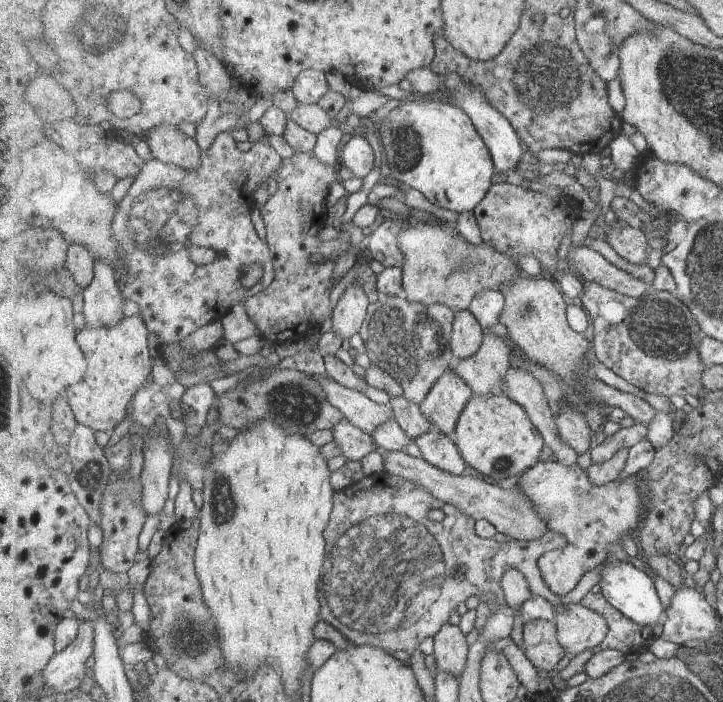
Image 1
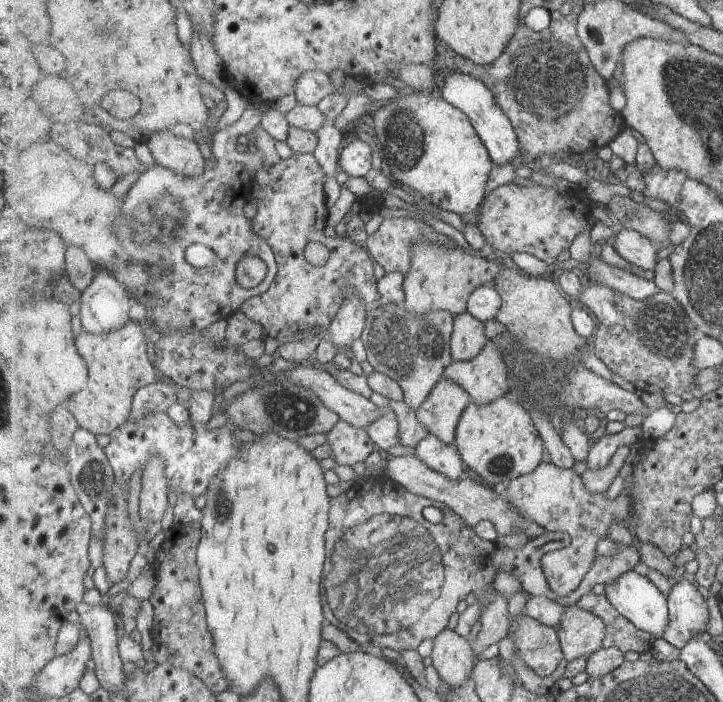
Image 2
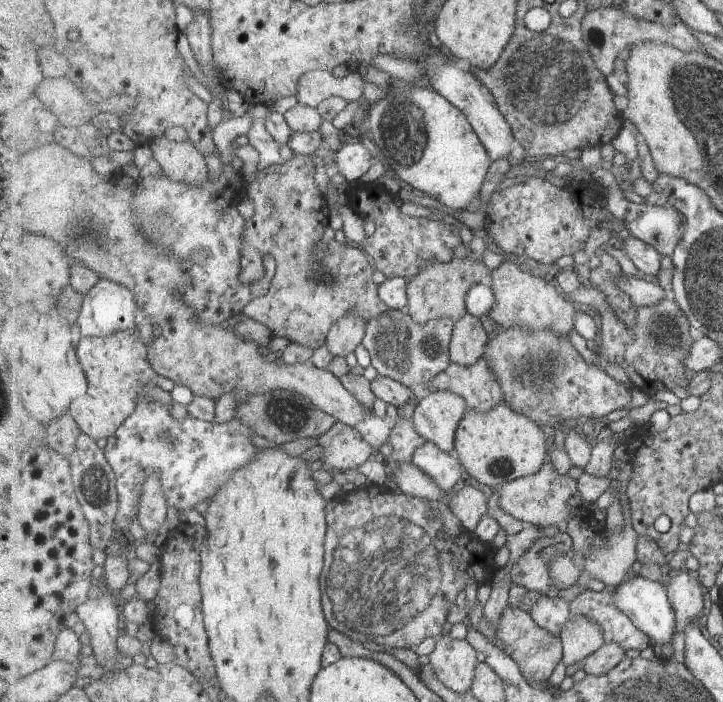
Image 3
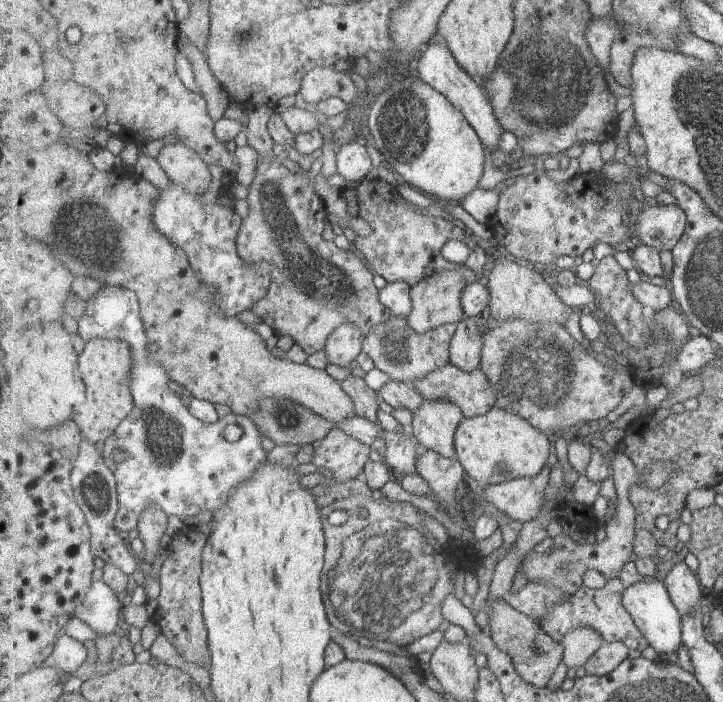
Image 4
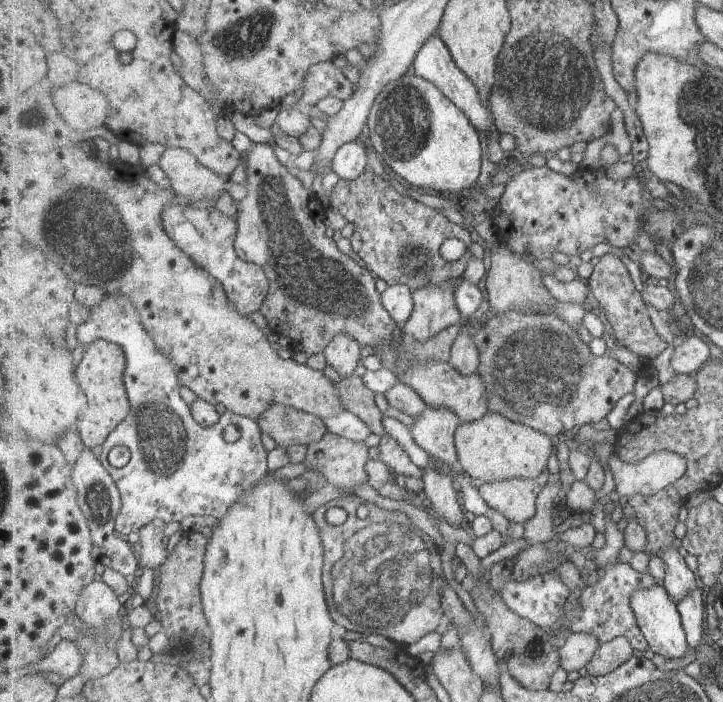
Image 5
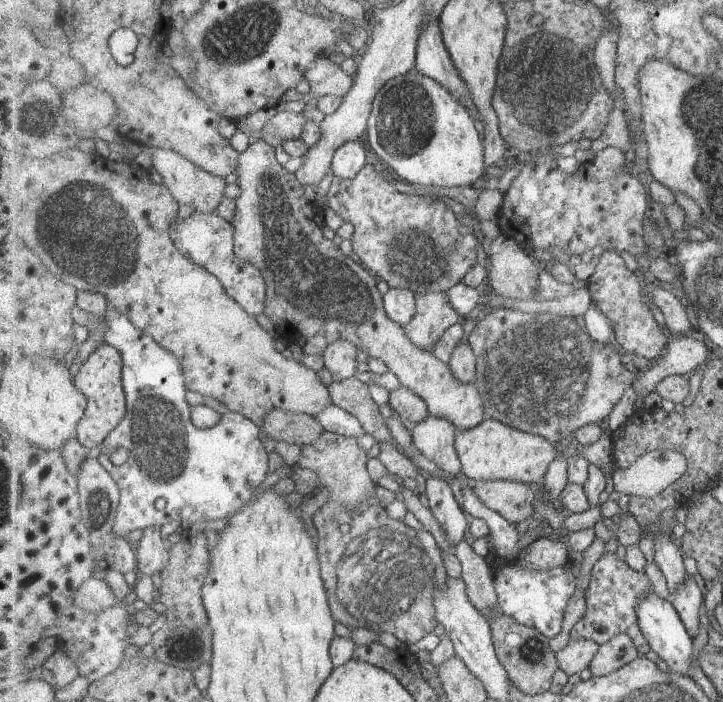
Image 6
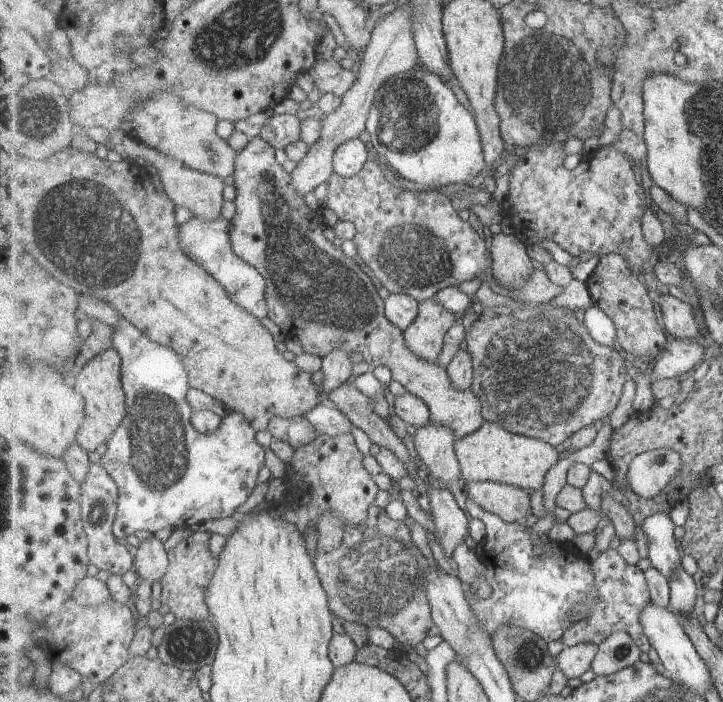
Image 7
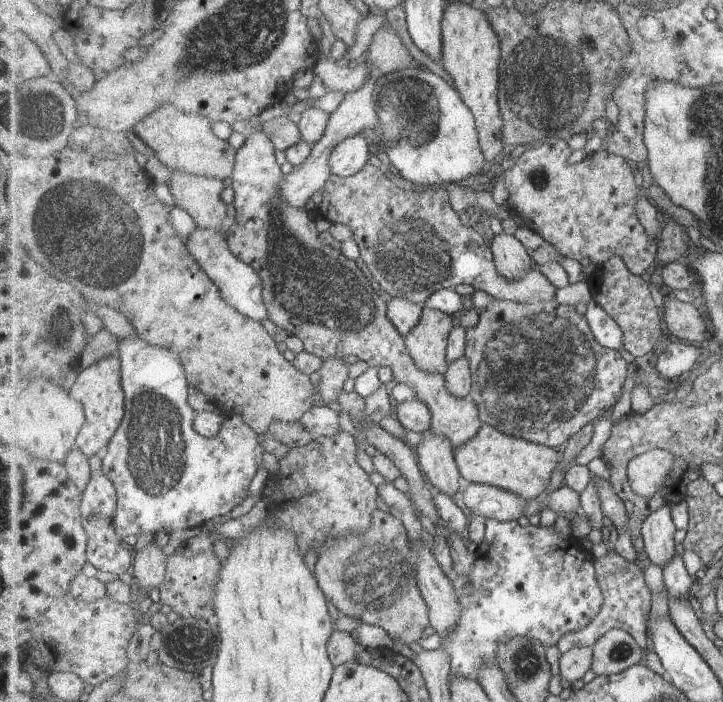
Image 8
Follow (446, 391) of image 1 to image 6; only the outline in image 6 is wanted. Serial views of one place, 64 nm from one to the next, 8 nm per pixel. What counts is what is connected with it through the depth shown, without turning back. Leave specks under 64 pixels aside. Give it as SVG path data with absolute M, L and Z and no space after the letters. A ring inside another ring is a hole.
M428 416L411 432L414 446L441 471L451 475L462 472L455 442L456 427L448 419Z

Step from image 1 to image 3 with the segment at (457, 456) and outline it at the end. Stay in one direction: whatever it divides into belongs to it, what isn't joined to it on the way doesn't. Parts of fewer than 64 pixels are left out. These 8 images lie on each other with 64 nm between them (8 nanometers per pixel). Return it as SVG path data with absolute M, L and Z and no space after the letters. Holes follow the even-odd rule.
M426 440L417 450L414 462L427 476L431 476L437 482L439 488L447 492L459 487L466 477L464 466L455 451L446 452L431 440Z

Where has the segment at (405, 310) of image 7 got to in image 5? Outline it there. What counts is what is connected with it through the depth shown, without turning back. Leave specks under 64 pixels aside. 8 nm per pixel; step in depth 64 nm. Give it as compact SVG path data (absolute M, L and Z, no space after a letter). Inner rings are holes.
M397 284L397 286L388 285L382 292L383 306L400 325L404 325L415 310L413 289L414 287L409 285Z

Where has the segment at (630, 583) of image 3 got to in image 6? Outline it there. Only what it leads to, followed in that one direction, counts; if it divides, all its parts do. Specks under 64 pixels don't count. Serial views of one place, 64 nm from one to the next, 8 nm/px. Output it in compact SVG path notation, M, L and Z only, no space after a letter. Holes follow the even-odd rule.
M652 592L637 606L637 615L645 639L649 642L652 651L665 661L669 668L668 671L683 677L692 677L691 670L700 666L699 658L695 660L694 638L688 632L684 622L681 621L680 614L677 613L671 599L663 599Z

